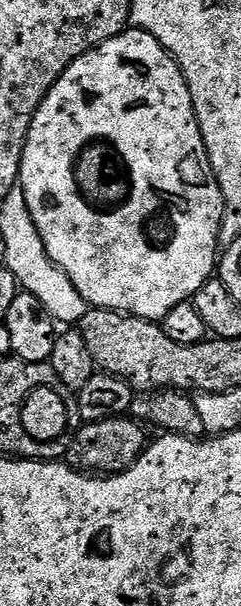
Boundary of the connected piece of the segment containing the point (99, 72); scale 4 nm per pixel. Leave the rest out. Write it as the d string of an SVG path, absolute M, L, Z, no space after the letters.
M127 28L119 37L108 39L103 45L97 45L92 51L80 55L80 59L73 61L64 75L60 75L52 91L48 91L44 103L40 103L30 124L22 156L20 188L36 223L36 231L40 231L40 239L44 239L48 255L65 271L68 279L72 279L72 285L76 291L80 291L80 295L84 295L87 306L111 309L145 321L161 323L172 307L180 307L180 303L193 299L196 291L200 291L200 287L215 276L220 261L218 236L224 215L220 183L212 171L212 163L200 135L188 83L168 50L143 29Z

